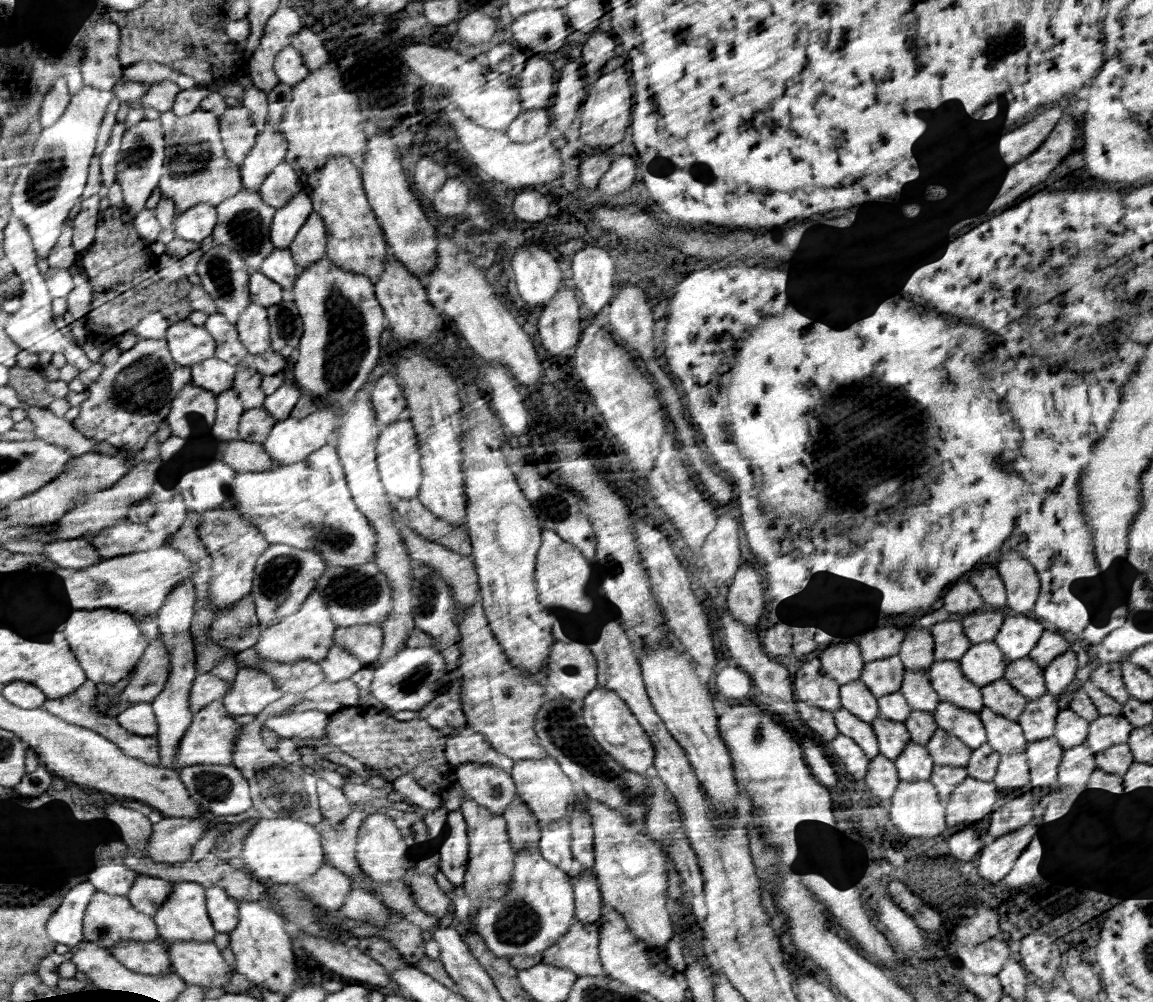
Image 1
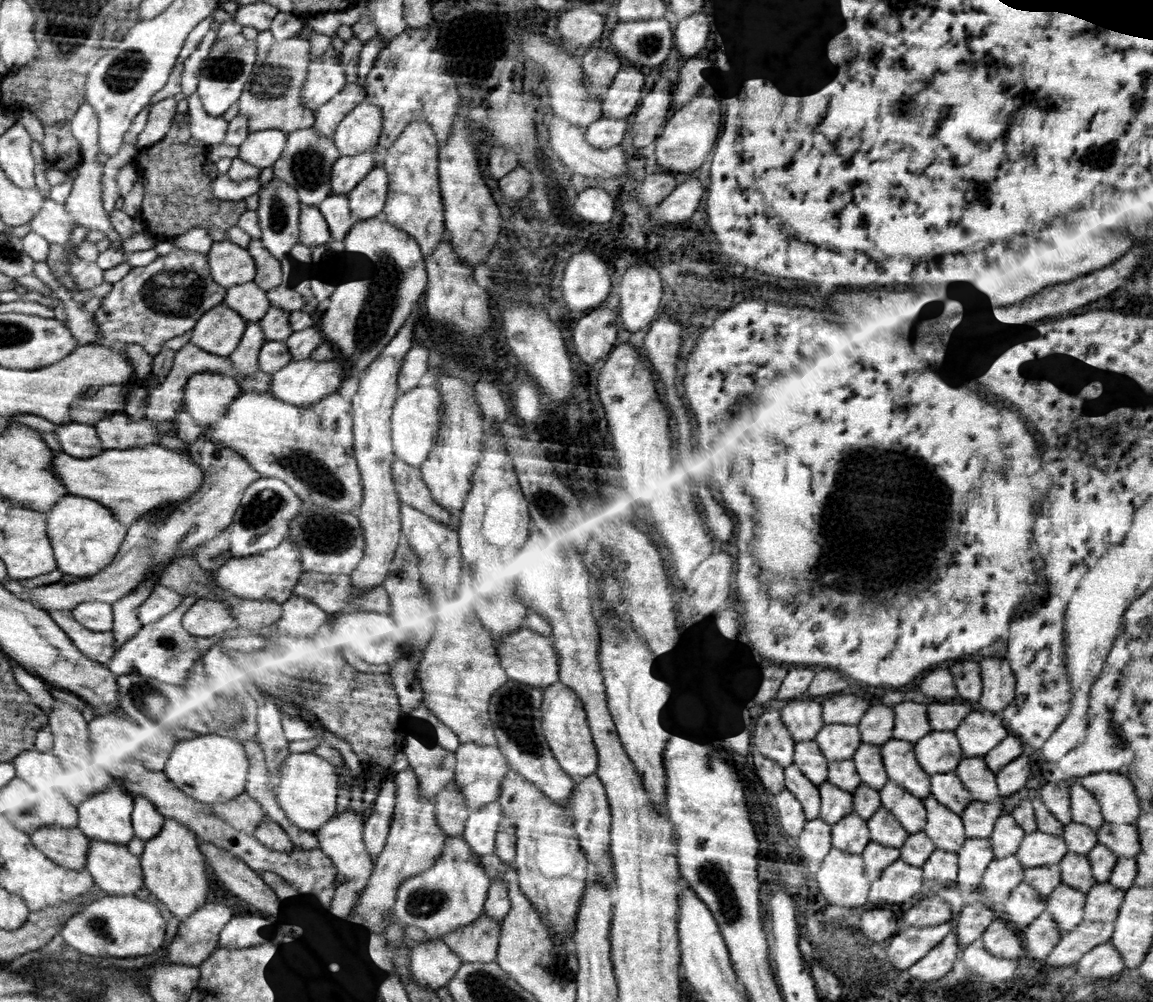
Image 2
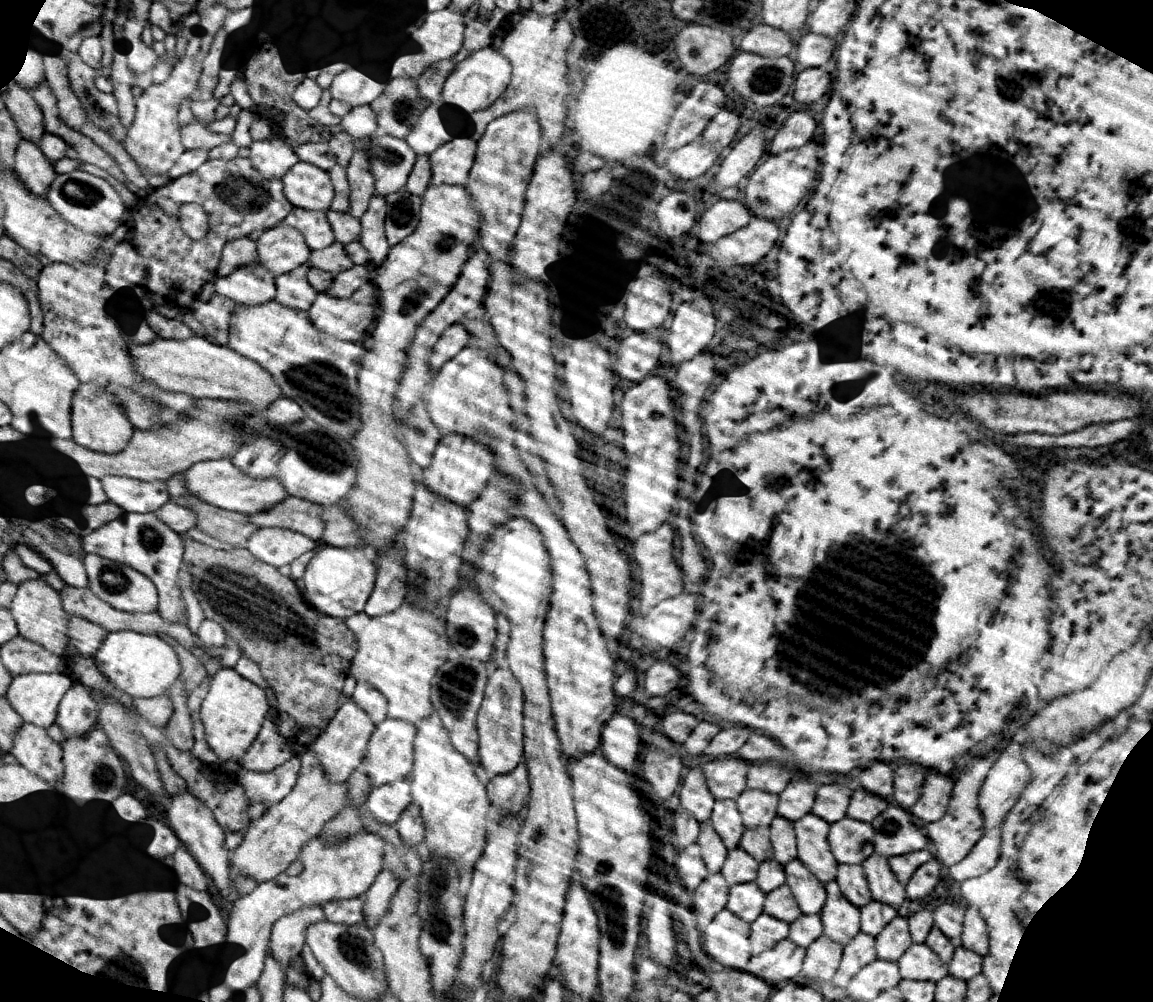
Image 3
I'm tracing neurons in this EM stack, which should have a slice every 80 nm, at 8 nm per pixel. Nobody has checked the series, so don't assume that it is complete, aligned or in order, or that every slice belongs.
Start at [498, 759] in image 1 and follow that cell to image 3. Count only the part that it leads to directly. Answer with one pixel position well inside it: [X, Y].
[364, 695]

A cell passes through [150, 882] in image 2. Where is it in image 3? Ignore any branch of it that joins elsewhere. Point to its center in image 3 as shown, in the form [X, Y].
[93, 780]

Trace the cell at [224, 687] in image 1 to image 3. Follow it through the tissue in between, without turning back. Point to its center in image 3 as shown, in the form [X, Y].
[137, 497]

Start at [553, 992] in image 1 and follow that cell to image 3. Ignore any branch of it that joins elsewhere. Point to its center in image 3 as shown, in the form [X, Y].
[288, 938]

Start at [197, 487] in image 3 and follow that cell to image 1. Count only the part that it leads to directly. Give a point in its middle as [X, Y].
[309, 635]

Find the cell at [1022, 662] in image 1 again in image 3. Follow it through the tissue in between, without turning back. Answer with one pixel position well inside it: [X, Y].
[883, 887]

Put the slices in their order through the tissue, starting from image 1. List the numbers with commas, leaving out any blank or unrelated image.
1, 2, 3

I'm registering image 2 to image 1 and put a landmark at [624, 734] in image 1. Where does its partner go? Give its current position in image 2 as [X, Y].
[574, 735]

